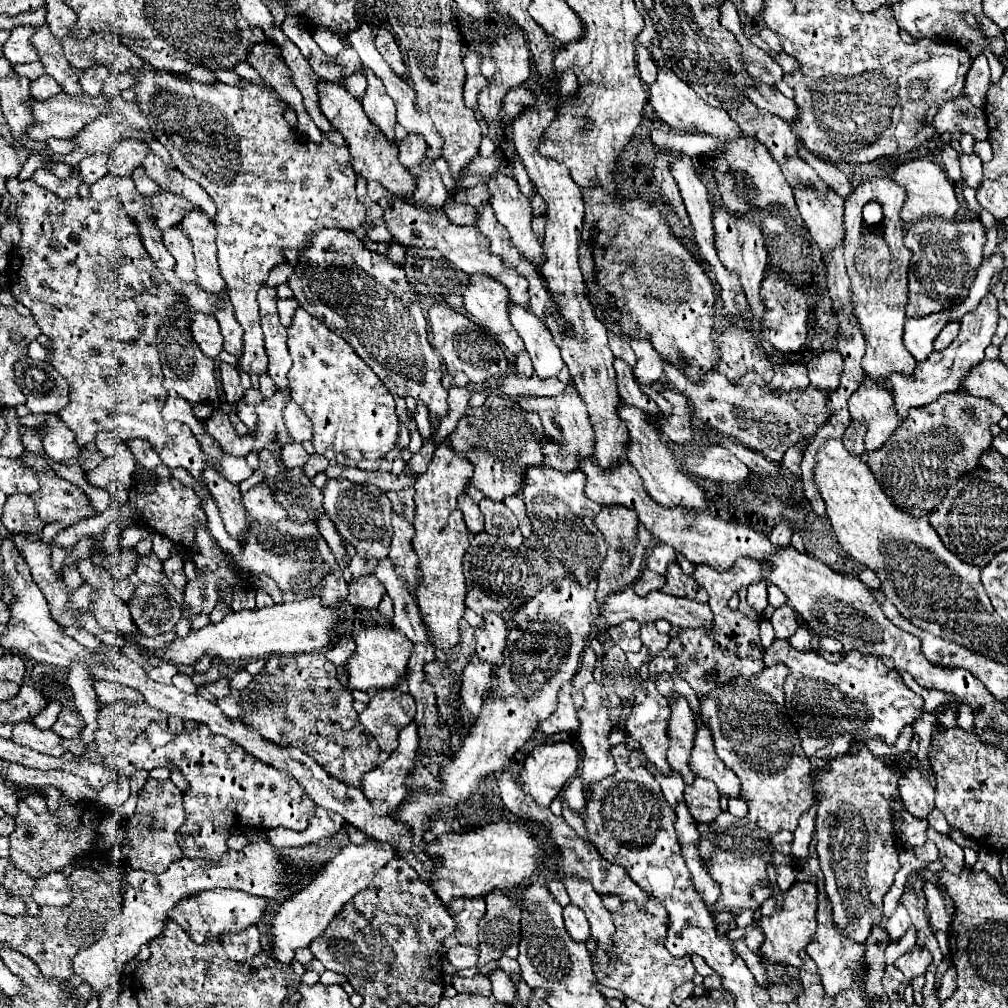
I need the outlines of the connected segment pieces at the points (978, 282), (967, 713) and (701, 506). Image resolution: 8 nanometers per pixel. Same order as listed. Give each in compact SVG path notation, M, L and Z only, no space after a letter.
M991 257L991 259L987 259L987 261L983 261L983 265L981 265L977 277L975 277L975 283L973 283L971 289L969 289L969 297L959 305L959 319L961 319L965 313L973 311L973 309L979 305L979 301L989 293L991 277L993 277L993 273L999 271L999 269L1001 269L1001 259L999 259L999 257Z
M959 704L957 726L969 734L974 734L973 720L974 715L972 709L965 704Z
M619 403L617 405L617 415L621 421L625 421L627 429L629 429L629 443L627 443L627 459L629 463L639 471L643 485L647 489L647 493L665 507L689 507L693 511L705 511L707 509L707 501L703 491L689 479L689 475L685 475L683 471L679 471L679 463L673 455L673 451L669 449L669 445L661 443L659 439L659 431L653 423L649 423L645 419L645 415L641 413L641 409L627 405L627 403Z

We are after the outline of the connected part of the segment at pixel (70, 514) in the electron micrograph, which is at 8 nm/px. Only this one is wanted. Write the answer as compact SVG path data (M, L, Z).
M23 451L21 463L37 473L37 479L39 479L41 489L35 491L35 493L31 493L29 497L35 501L37 515L39 515L39 519L41 519L43 523L61 523L61 525L65 525L65 527L71 527L71 525L75 525L77 521L87 519L87 517L93 517L93 515L97 513L97 511L93 509L89 497L87 497L75 483L71 483L71 481L59 477L43 457L39 457L39 455L35 455L35 453L29 453L29 451Z

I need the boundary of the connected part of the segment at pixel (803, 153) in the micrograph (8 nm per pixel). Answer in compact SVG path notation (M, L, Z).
M797 141L797 151L799 151L799 157L801 157L803 161L807 161L807 163L817 171L817 175L819 175L829 187L835 189L837 195L849 197L849 191L853 191L853 189L851 189L851 183L847 181L845 173L841 173L841 171L839 171L835 165L831 165L829 161L825 161L825 159L813 155L811 151L807 151L801 141Z

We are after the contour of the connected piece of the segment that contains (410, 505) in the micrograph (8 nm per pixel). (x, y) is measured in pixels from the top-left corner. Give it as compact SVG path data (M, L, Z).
M407 487L407 489L401 489L401 491L387 491L387 497L393 503L393 511L405 515L407 519L413 519L415 517L413 495L415 495L415 489L413 487Z

